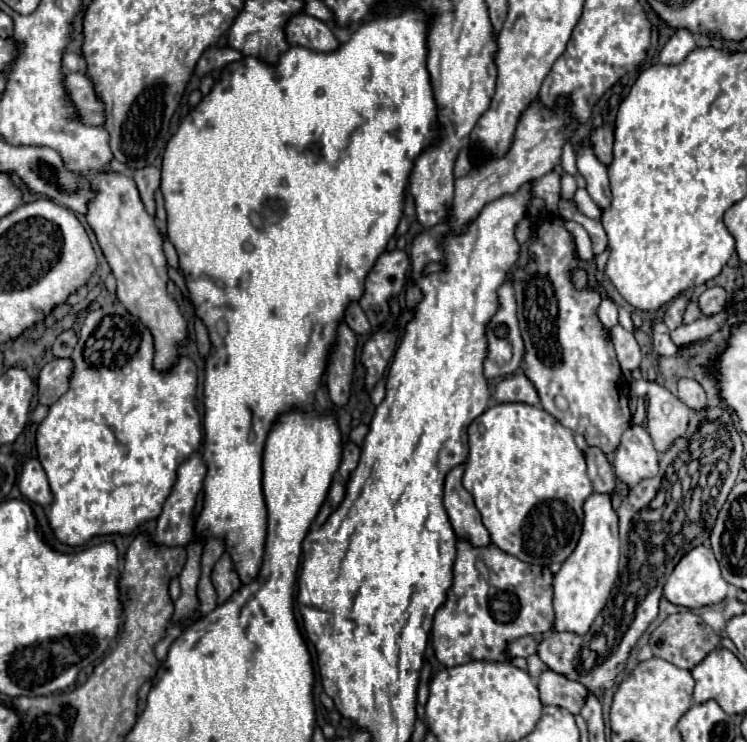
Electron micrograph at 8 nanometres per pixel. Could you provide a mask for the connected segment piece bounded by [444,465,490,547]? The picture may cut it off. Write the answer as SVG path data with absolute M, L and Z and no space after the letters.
M458 465L446 475L444 507L448 511L450 523L458 535L458 539L468 541L472 547L490 545L490 533L482 525L474 499L462 487L462 473L464 473L464 465Z

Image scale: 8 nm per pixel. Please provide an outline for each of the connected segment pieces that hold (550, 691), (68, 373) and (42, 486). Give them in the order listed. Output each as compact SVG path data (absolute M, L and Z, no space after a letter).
M550 669L540 675L538 681L540 701L544 705L558 705L568 709L572 715L578 715L586 703L588 691L580 681L572 681L568 677L560 677L560 673L552 673Z
M52 359L46 363L38 377L38 399L42 405L56 403L70 387L72 377L72 359Z
M30 459L24 463L20 479L18 479L18 487L20 487L20 493L30 503L38 503L46 507L52 503L52 491L48 485L48 477L38 459Z

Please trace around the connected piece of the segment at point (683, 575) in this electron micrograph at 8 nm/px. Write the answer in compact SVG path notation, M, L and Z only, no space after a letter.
M698 545L692 551L688 551L680 563L674 567L672 575L668 577L666 585L664 585L664 597L674 603L674 605L682 605L682 607L704 607L704 605L716 605L726 597L728 591L728 583L722 579L720 575L720 565L712 553L712 549Z

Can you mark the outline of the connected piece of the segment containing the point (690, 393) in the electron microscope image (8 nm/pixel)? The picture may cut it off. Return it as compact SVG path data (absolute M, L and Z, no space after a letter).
M680 379L680 383L678 383L678 397L692 411L702 411L702 409L708 407L706 405L706 393L694 379Z

